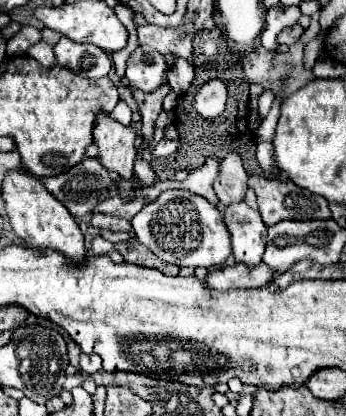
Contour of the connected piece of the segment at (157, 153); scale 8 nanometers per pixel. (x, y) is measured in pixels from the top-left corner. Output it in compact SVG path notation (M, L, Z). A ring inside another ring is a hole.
M161 139L161 141L153 147L151 155L153 155L153 157L167 157L167 155L175 153L175 149L177 149L177 141L167 141L167 139Z

